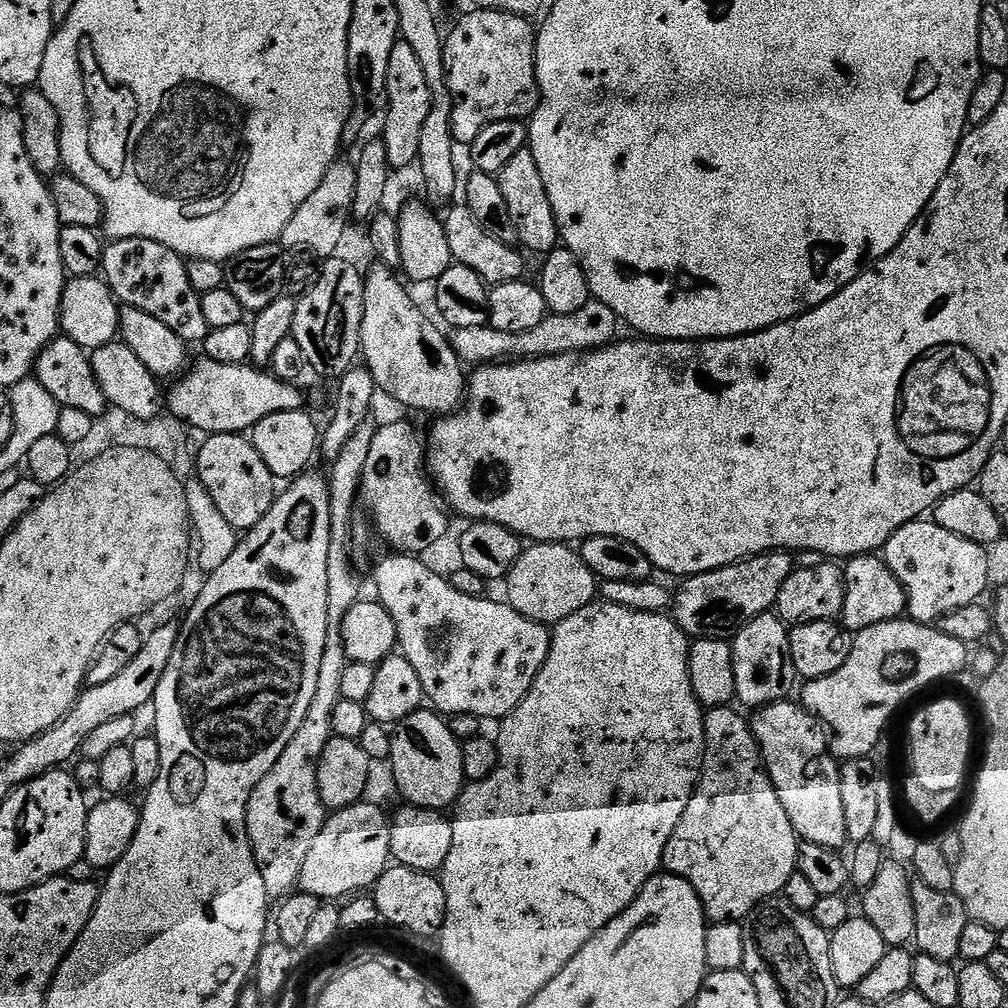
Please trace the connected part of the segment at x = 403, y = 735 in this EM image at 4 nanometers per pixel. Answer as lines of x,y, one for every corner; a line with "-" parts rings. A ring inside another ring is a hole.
432,710
410,714
403,722
395,725
391,764
396,784
401,794
408,799
405,801
413,808
451,809
466,787
461,741
448,729
448,720

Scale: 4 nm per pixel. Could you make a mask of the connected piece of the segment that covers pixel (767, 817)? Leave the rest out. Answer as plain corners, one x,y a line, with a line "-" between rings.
735,707
710,708
704,713
704,733
706,734
706,746
704,747
704,770
700,774
700,781
696,783
696,793
690,798
686,806
686,814
682,814
682,822
674,830
670,842
664,851
663,867
673,876
681,876
694,890
699,894
700,901
704,904
704,915
709,921
721,924
727,920
743,922
747,920
748,915
754,911
763,900
770,900
779,897
783,893
786,882
790,882
796,870
798,862
798,850
801,841
796,835
794,826
790,826
790,818
786,818
786,809
782,807
782,798
774,790
772,780
764,768
764,760
760,757
760,747
754,738
750,727
750,720
743,711
735,712

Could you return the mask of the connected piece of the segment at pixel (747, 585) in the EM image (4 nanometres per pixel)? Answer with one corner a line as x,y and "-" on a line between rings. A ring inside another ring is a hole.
764,552
750,560
687,577
674,592
676,625
693,641
731,641
745,624
775,609
778,590
782,590
782,582
794,571
792,560
790,552

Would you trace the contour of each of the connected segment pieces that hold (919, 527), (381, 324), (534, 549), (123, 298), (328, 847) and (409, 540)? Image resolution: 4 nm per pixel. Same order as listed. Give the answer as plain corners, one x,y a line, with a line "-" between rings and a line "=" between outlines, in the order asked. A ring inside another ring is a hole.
921,518
902,526
884,543
882,559
904,588
908,599
907,615
919,624
935,625
946,614
962,606
977,603
981,599
980,595
986,590
989,591
985,549
985,545
975,544
966,538
958,538
958,534
950,534
950,530
942,530
942,526
938,526
931,518
=
379,262
373,263
367,269
364,277
364,317
360,335
362,360
368,363
365,364
366,371
372,375
377,389
383,395
385,392
390,399
397,400
404,408
413,408
416,412
437,412
435,415
443,418
465,403
466,368
452,349
451,339
447,335
444,337
445,329
435,319
432,321
412,301
411,294
404,289
405,281
396,275
393,269
=
536,542
525,547
518,562
508,571
507,584
507,603
518,614
545,626
555,626
570,618
570,614
578,614
578,610
593,603
598,596
598,577
586,566
579,551
567,543
=
146,238
112,240
103,249
102,276
121,305
154,314
189,346
203,345
210,329
202,315
201,293
190,286
185,257
=
368,803
351,804
348,808
333,811
325,819
318,838
314,838
314,846
310,846
310,854
306,856
306,866
302,868
300,875
299,891
318,896
324,902
336,902
341,899
339,896
348,898
353,894
363,893
378,883
392,860
392,822
389,813
384,813
376,804
=
396,420
393,424
381,423
374,434
374,442
370,442
370,455
366,457
366,470
360,483
359,503
376,519
376,528
384,535
389,549
400,554
424,554
428,552
448,532
449,509
442,499
435,483
430,479
426,467
426,440
412,424
404,420

